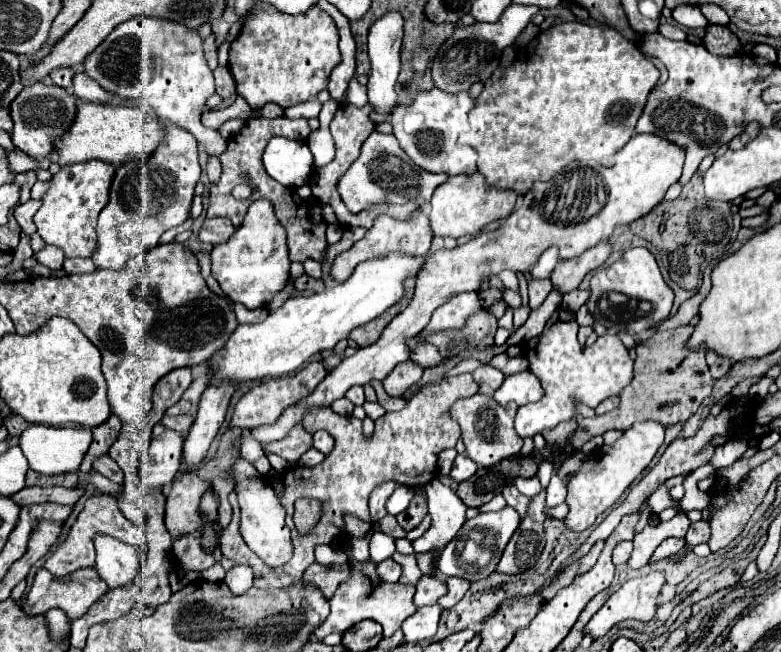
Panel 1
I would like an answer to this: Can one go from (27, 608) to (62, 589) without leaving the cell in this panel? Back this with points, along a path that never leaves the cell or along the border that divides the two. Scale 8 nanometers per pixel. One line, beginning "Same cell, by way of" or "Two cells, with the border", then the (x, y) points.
Same cell, by way of (30, 611)

